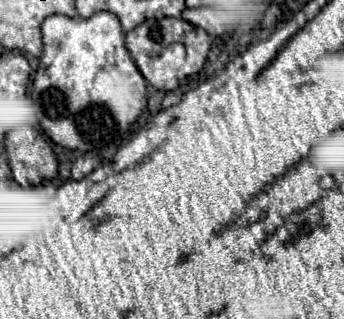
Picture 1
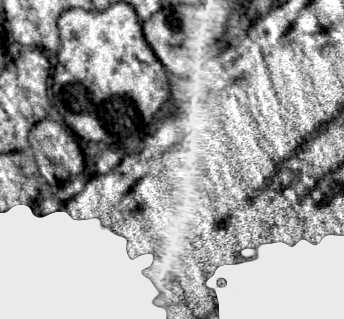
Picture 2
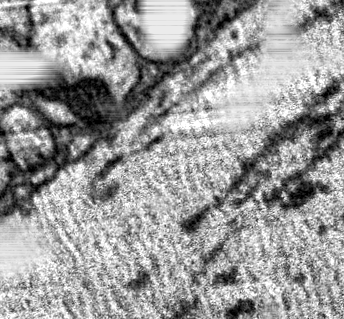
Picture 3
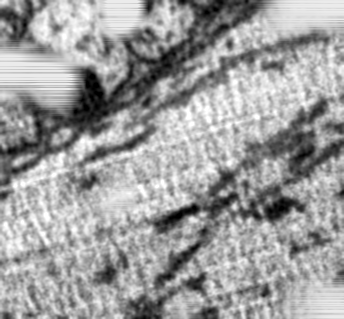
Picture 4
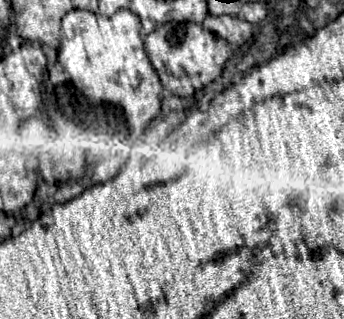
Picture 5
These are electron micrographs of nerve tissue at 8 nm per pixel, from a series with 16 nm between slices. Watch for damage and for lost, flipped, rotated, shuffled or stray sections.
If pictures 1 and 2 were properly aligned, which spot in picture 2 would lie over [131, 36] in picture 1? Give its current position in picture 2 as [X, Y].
[148, 26]

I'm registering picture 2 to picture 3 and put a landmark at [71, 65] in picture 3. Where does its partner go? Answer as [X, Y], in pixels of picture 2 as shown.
[100, 80]

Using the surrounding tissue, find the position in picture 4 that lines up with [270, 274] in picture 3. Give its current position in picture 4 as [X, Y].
[236, 285]

